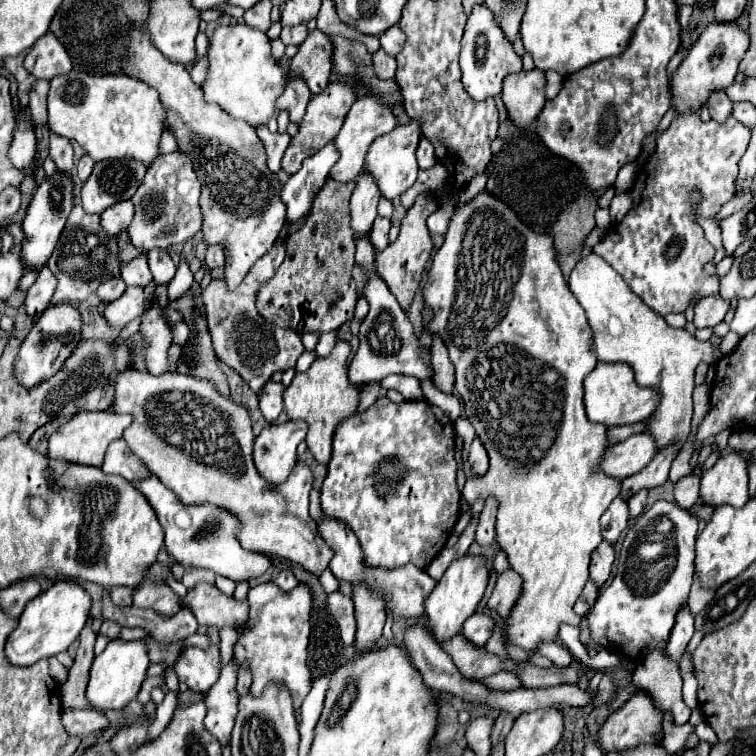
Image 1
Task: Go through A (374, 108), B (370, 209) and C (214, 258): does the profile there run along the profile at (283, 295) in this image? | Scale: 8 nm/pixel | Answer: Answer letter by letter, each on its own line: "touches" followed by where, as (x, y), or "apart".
A: touches (340, 181)
B: touches (349, 211)
C: apart

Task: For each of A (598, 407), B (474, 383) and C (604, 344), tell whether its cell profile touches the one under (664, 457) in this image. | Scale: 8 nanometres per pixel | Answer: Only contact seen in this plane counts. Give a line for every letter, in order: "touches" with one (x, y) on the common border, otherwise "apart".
A: apart
B: touches (620, 487)
C: touches (669, 445)

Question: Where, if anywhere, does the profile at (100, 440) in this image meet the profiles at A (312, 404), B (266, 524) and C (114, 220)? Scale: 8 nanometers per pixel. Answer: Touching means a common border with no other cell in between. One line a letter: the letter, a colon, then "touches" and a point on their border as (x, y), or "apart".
A: apart
B: touches (125, 413)
C: apart

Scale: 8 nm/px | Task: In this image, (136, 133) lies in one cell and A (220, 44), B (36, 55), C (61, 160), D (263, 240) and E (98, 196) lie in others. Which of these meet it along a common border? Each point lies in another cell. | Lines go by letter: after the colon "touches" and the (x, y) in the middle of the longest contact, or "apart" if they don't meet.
A: apart
B: touches (60, 74)
C: touches (60, 134)
D: touches (154, 90)
E: touches (125, 159)

